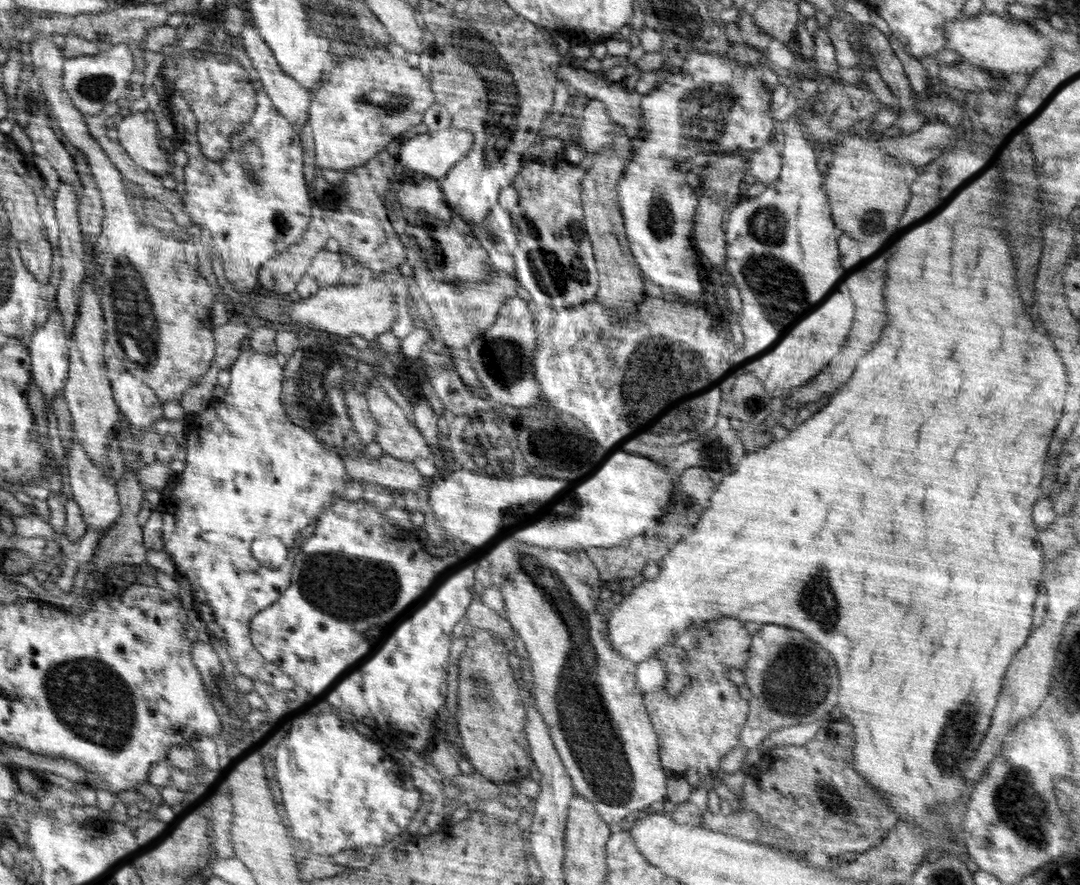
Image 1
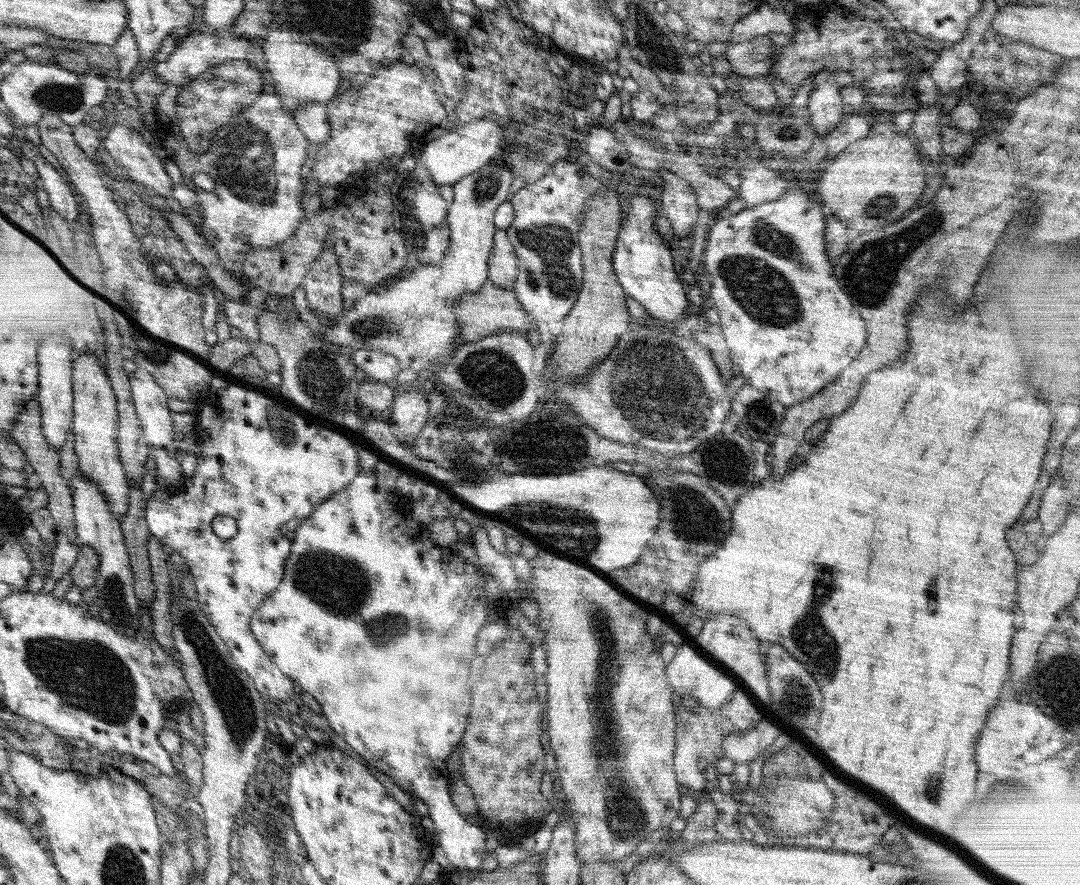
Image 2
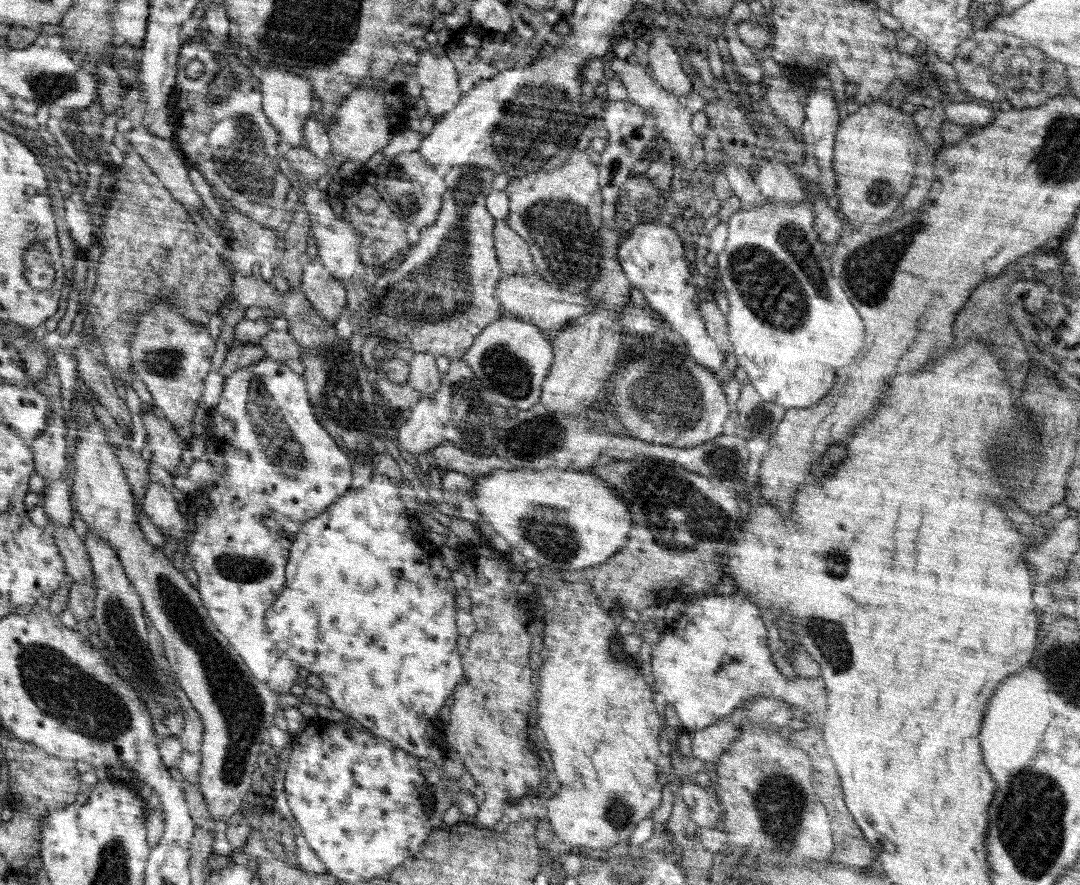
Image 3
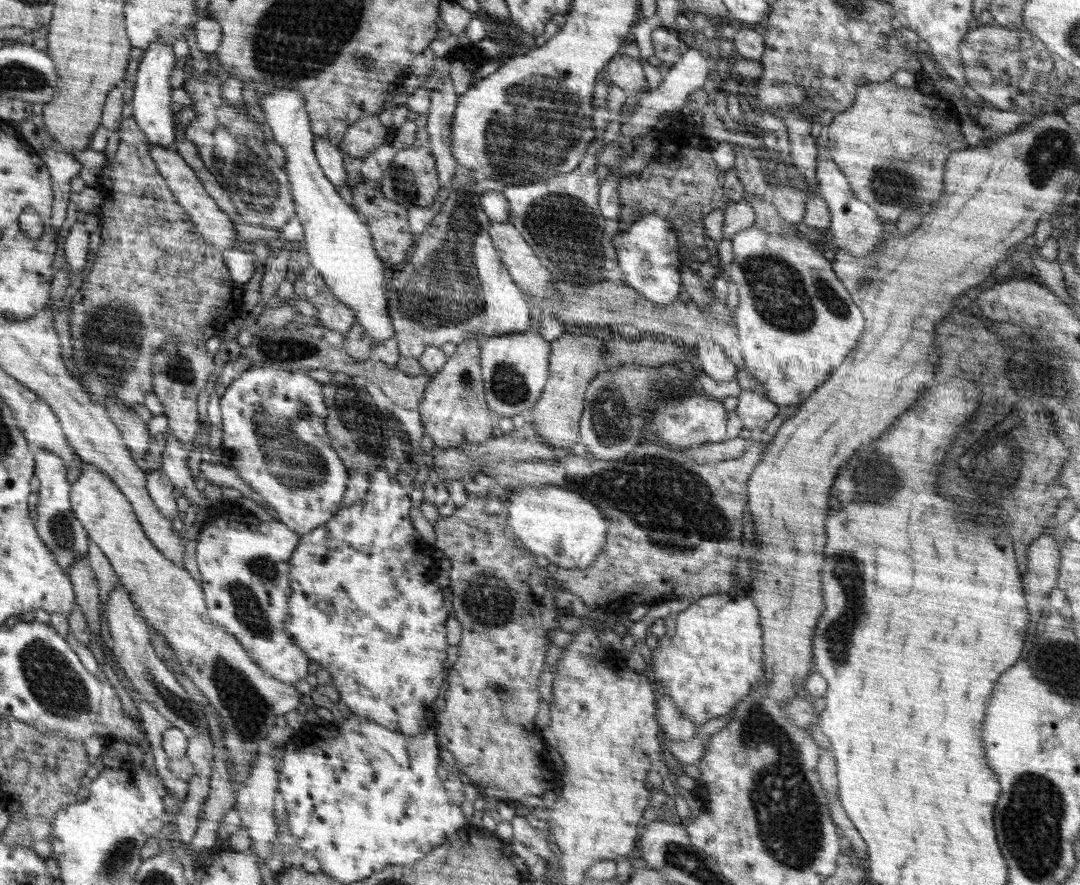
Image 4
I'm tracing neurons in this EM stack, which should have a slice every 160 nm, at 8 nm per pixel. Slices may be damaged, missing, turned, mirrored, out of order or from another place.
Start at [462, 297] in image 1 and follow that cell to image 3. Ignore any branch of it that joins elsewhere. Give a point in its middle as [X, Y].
[526, 297]

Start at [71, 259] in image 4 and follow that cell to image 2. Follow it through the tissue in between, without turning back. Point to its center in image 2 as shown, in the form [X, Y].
[61, 198]

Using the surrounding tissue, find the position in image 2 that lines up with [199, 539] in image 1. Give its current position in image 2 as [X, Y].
[194, 529]

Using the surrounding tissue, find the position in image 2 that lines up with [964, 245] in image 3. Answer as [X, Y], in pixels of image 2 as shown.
[977, 243]

